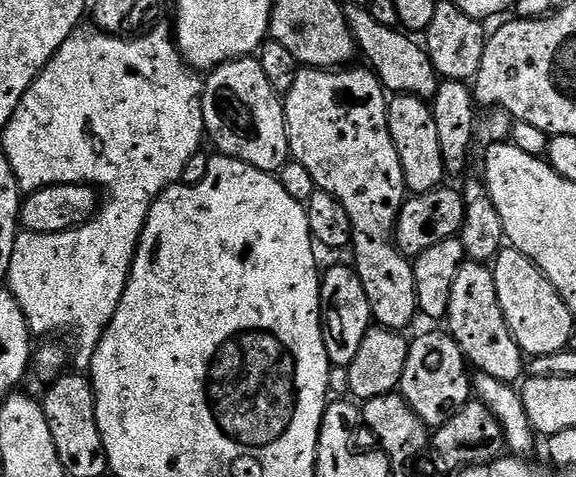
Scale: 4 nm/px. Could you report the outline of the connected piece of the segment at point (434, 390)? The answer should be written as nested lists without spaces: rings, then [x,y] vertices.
[[[448,332],[421,333],[409,341],[409,354],[403,367],[399,393],[428,427],[446,425],[471,400],[470,366]]]

